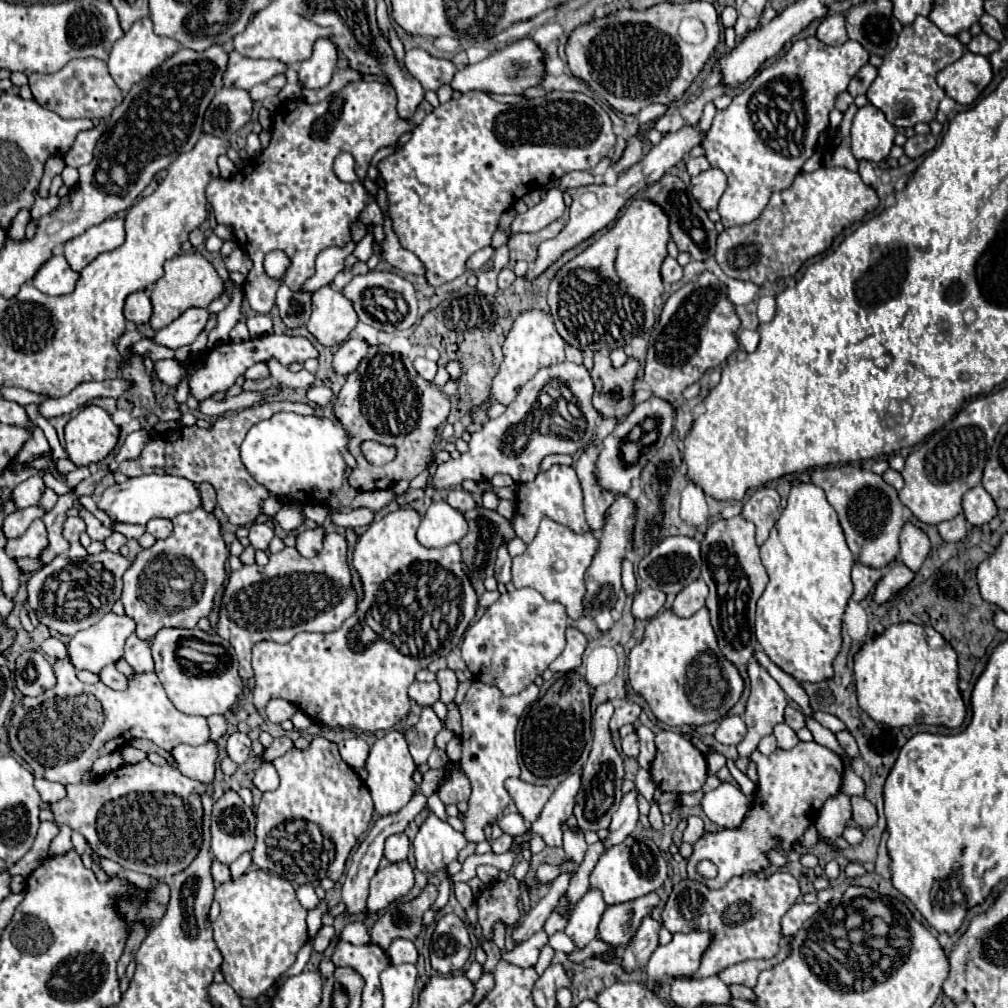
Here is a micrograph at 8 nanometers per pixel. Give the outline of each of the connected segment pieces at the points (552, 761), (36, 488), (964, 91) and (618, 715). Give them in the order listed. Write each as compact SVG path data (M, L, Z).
M576 671L562 675L544 697L534 701L526 715L522 725L522 759L526 767L536 777L552 777L560 773L568 773L570 767L578 761L582 755L586 743L590 741L590 685L584 677L572 677L578 675Z
M38 475L26 479L24 483L20 483L14 491L12 491L12 501L16 503L16 509L24 509L30 505L38 505L42 491L44 491L44 483Z
M966 51L958 61L938 73L938 85L960 105L970 105L992 81L988 57Z
M634 701L622 703L620 707L616 707L616 711L614 711L614 715L612 715L610 729L612 729L612 731L618 731L624 723L634 723L634 721L640 717L640 713L642 713L642 709L640 709L638 703L634 703Z

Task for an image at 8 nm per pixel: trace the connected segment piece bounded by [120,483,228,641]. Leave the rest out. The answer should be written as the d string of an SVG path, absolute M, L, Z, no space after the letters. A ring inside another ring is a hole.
M210 483L200 485L202 505L190 513L174 517L174 531L168 539L158 539L150 549L136 555L124 573L122 605L126 615L136 621L136 635L152 641L164 627L194 629L214 607L214 597L226 581L228 547L220 533L220 521L214 515L218 505L216 491Z

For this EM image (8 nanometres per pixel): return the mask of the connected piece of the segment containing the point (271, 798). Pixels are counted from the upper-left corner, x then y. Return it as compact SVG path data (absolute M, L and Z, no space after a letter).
M314 737L308 749L296 749L292 747L286 751L286 755L278 757L272 761L280 775L280 787L276 791L264 793L260 805L256 807L258 813L258 825L256 825L256 847L252 851L252 862L258 865L262 871L276 873L280 877L286 877L288 871L284 867L276 867L272 863L272 857L268 853L268 837L272 827L276 823L284 823L284 819L308 819L310 823L320 823L320 829L324 835L328 835L336 847L336 857L328 865L328 877L332 881L338 881L340 875L344 873L344 863L358 843L358 839L368 831L374 815L374 803L370 797L368 787L364 781L354 773L352 767L348 767L340 753L338 745L324 739L324 737Z

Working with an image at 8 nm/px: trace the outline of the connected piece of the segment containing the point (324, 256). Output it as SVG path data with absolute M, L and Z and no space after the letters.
M348 243L346 247L328 247L316 257L316 273L308 279L308 283L302 287L302 291L314 291L322 285L328 285L336 273L344 269L346 257L354 251L354 243Z

